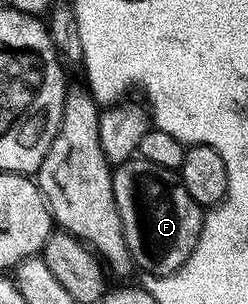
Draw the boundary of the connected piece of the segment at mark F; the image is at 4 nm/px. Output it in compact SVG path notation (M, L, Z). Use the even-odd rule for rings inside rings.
M139 157L128 159L113 170L112 188L133 264L152 277L172 275L198 245L205 216L200 204L186 193L177 172Z

